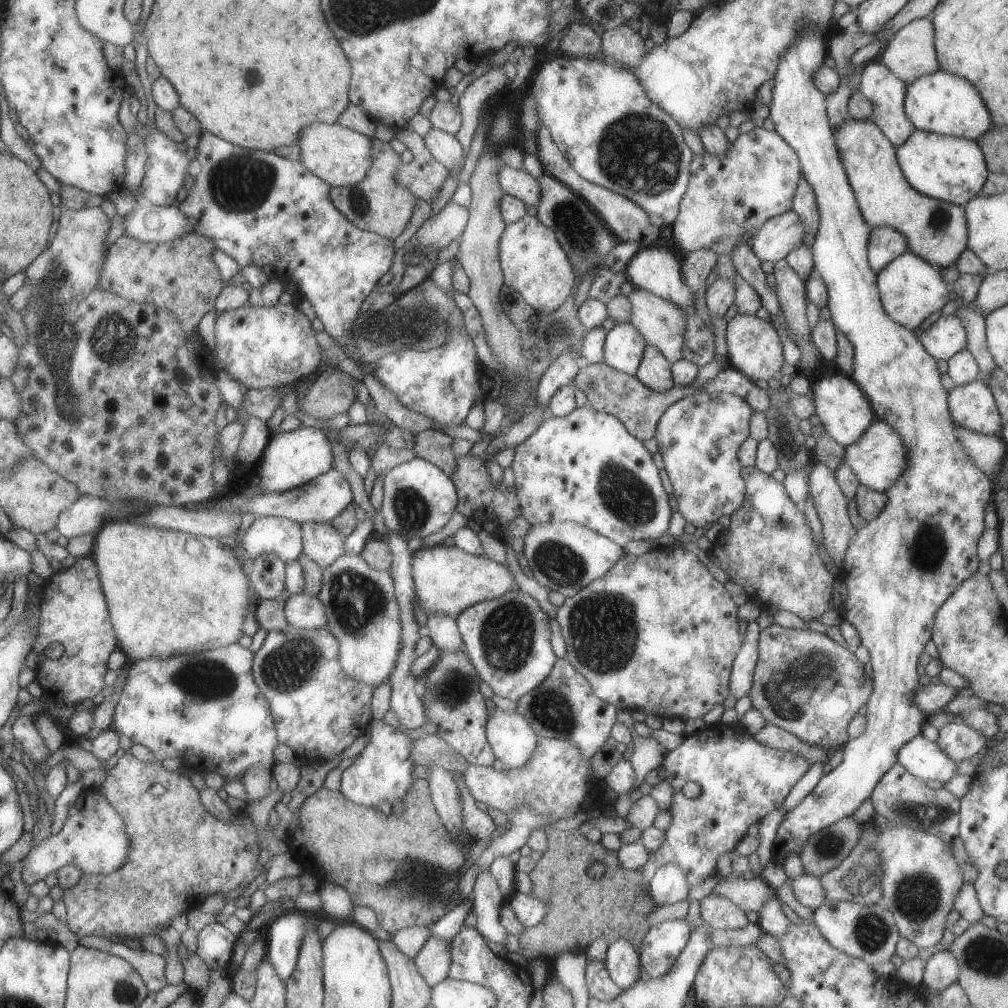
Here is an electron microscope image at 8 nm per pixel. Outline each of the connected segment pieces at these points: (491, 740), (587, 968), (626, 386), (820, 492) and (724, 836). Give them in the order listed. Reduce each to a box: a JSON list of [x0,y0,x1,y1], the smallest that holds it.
[[485,706,538,768],[584,960,622,1001],[572,362,725,442],[808,463,854,568],[648,722,810,888]]

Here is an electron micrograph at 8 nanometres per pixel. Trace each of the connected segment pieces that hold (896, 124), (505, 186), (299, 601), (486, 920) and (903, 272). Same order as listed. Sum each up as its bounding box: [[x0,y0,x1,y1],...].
[[858,57,916,148],[497,163,539,206],[283,593,327,629],[471,870,507,946],[876,250,949,331]]

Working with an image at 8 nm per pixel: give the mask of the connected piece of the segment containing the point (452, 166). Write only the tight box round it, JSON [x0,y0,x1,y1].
[422,127,464,170]

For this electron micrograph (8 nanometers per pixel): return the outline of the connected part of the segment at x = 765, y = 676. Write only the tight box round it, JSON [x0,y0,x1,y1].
[749,623,873,752]

